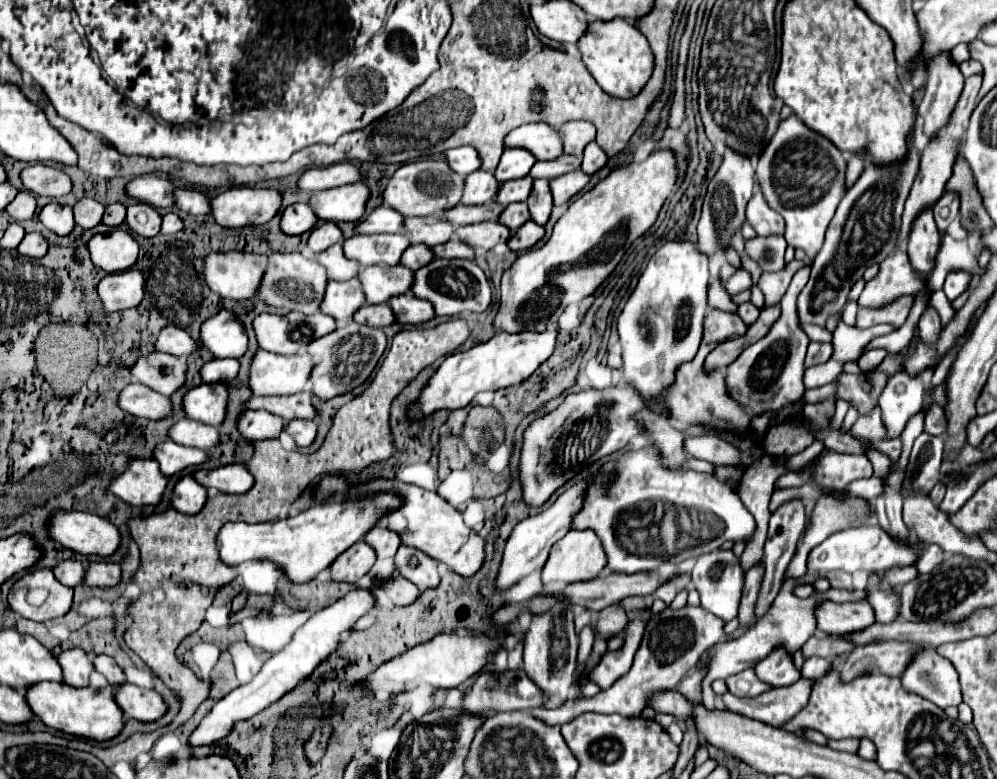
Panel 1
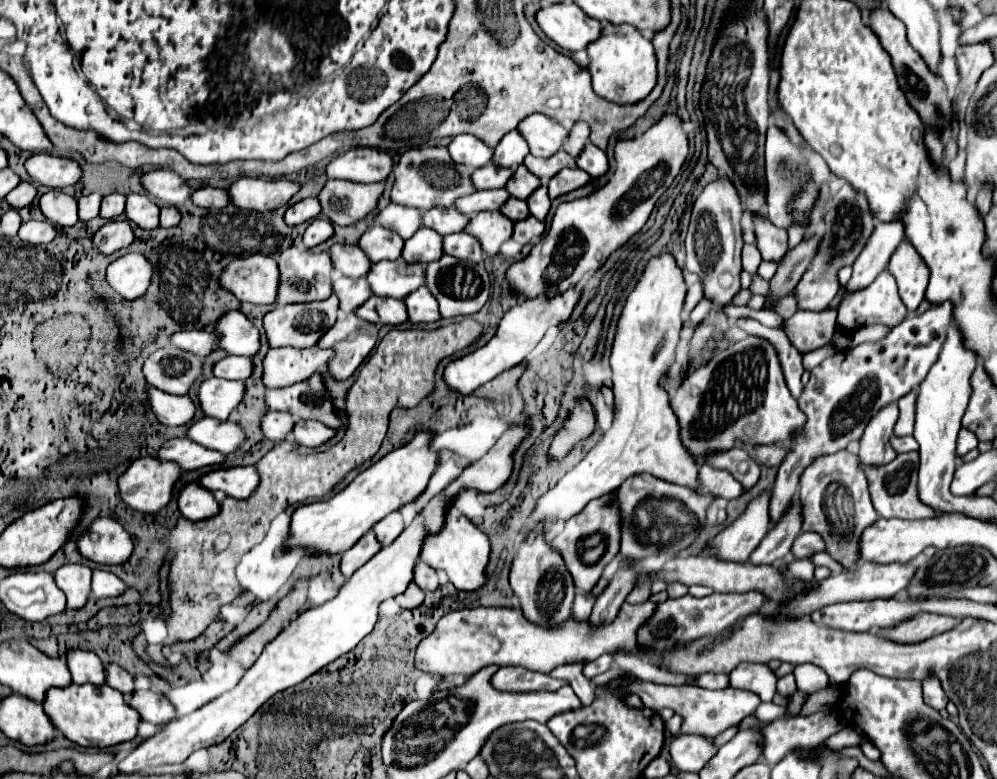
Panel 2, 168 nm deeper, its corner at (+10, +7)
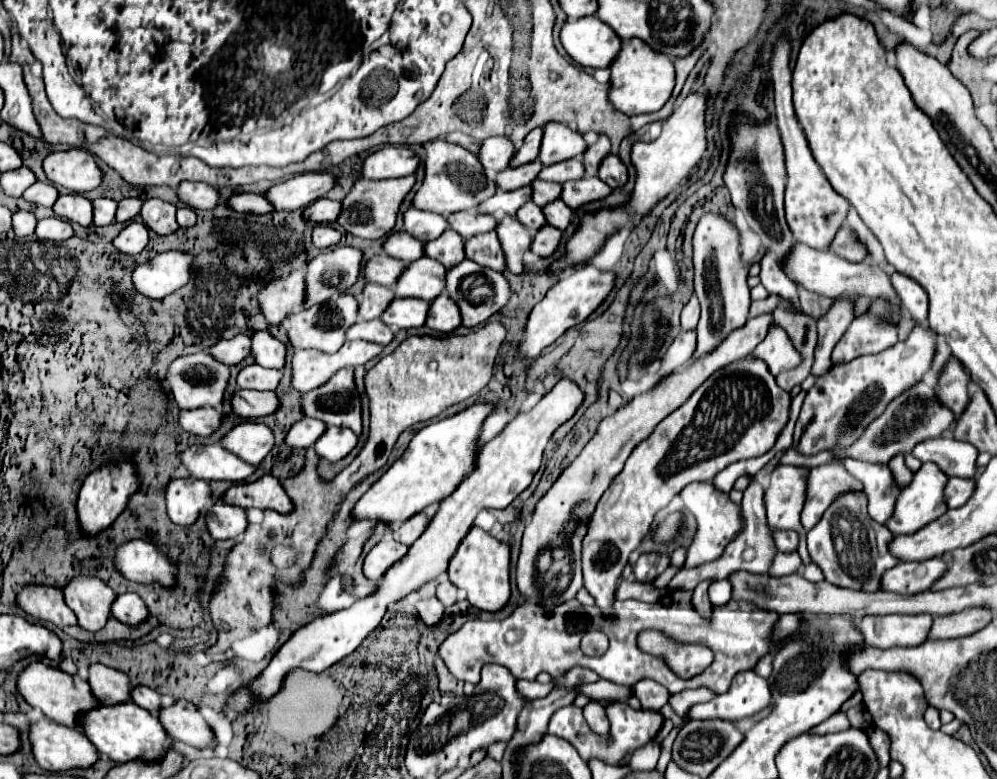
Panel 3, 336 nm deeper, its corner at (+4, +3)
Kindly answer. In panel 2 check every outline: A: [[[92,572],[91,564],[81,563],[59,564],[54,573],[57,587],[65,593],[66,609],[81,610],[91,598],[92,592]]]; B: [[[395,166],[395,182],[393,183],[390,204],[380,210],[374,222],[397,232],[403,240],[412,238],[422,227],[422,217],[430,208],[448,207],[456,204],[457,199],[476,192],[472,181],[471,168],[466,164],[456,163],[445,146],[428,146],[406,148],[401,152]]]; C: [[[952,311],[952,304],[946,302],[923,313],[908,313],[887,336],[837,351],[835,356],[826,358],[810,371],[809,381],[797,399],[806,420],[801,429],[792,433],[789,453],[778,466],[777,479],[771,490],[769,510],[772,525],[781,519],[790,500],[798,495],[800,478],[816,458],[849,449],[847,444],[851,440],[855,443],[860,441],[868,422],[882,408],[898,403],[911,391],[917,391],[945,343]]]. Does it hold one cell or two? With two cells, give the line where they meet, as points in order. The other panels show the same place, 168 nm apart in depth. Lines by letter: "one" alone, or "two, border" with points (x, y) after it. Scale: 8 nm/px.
A: one
B: two, border (391, 201), (417, 207), (423, 213)
C: one

